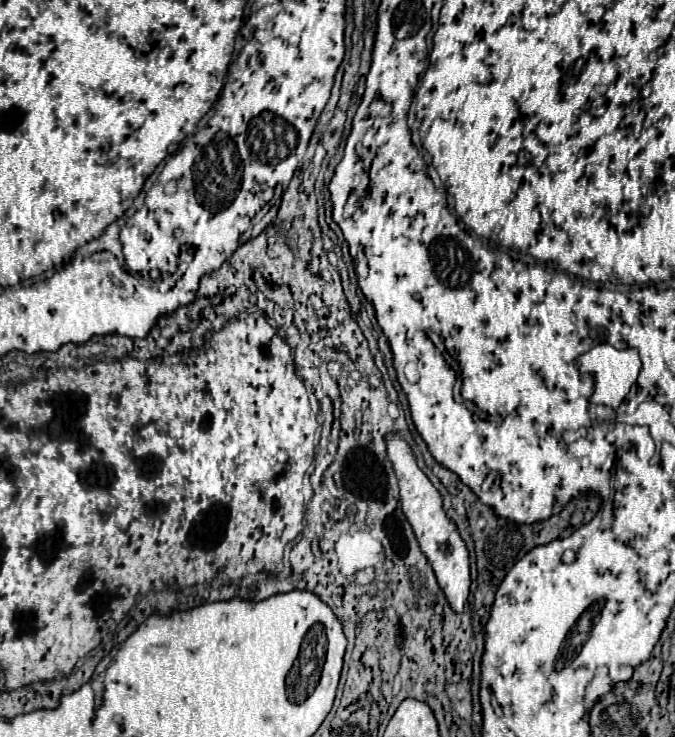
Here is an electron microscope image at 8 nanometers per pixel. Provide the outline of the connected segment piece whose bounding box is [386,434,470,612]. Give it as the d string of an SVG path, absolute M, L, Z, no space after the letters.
M386 434L386 456L392 462L394 472L400 480L402 510L414 528L418 544L420 544L422 552L426 554L426 558L432 562L438 584L444 590L446 598L450 600L452 608L456 612L462 612L464 604L468 600L468 592L470 592L468 548L466 548L464 540L460 538L456 524L446 516L446 512L442 508L440 492L434 488L434 484L428 480L428 476L418 468L416 458L412 454L412 446L404 438L400 438L398 434Z

